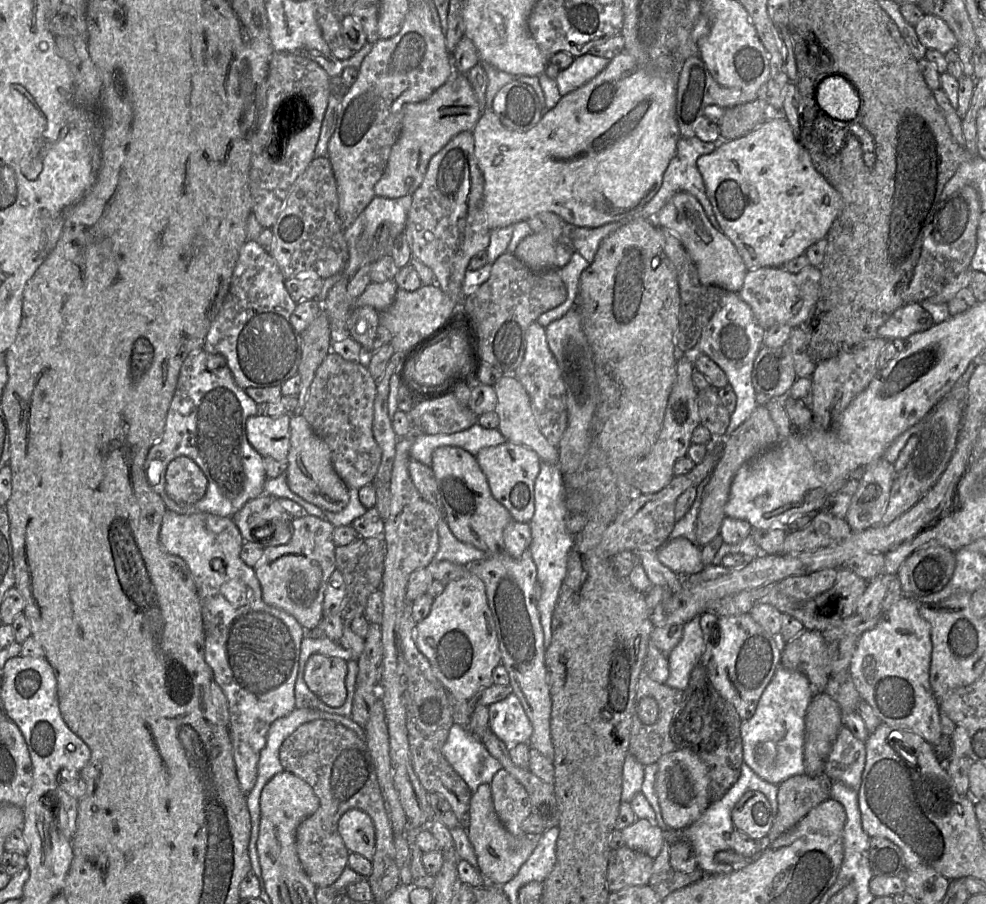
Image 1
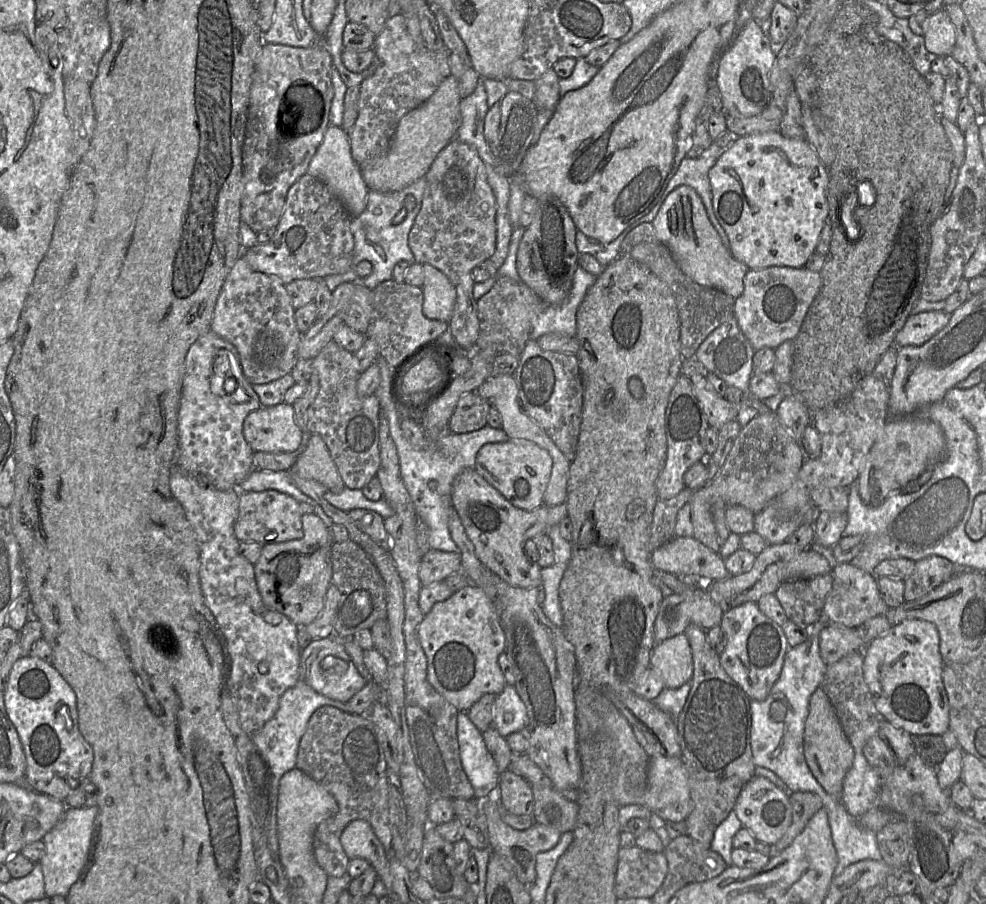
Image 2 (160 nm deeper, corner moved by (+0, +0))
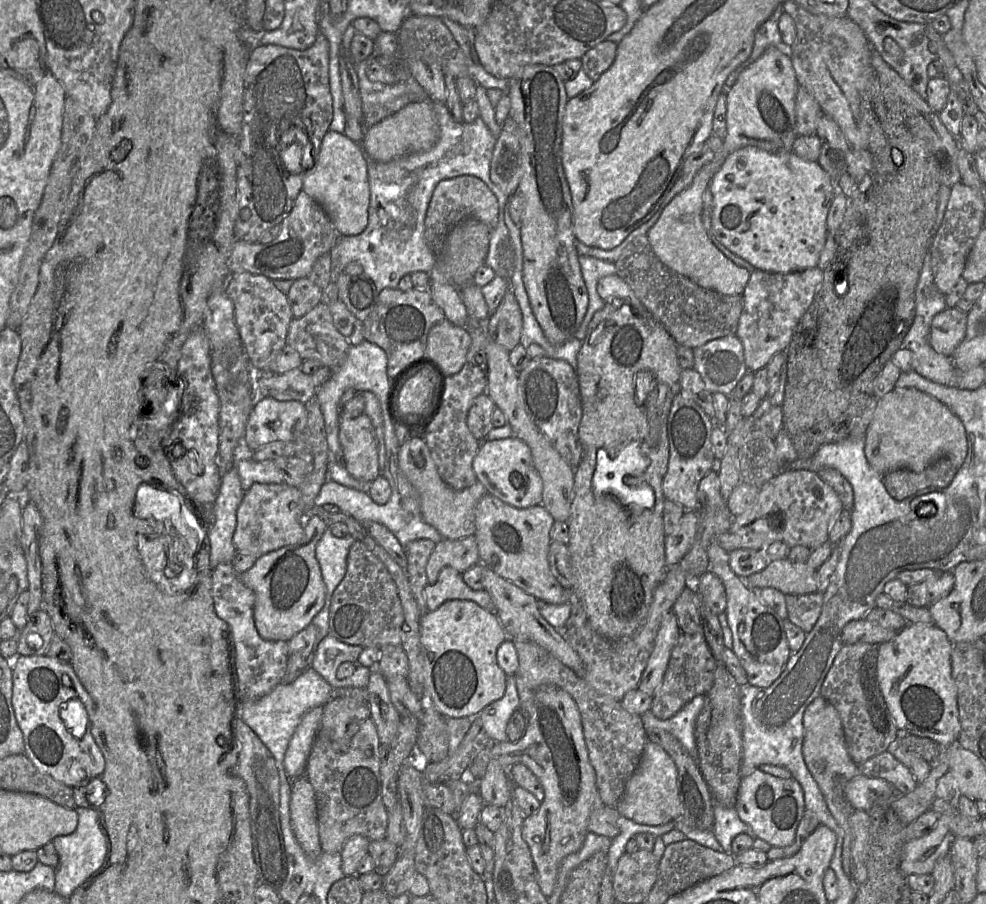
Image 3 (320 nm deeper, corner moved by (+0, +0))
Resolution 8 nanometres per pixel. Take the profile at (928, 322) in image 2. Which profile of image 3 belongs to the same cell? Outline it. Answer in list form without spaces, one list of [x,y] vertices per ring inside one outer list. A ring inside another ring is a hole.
[[[946,308],[932,320],[929,343],[939,354],[951,357],[966,334],[967,313]]]

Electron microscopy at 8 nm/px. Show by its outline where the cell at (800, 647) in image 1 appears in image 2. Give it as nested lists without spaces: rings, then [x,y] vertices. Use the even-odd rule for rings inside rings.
[[[840,624],[826,626],[819,636],[819,649],[826,665],[838,662],[843,657],[856,652],[864,652],[865,643],[855,628]]]

